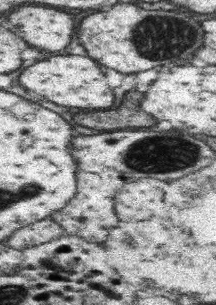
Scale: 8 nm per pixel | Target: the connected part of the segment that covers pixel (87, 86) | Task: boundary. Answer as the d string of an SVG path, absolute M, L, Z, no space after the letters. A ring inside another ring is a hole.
M49 56L47 60L41 60L21 74L21 84L27 90L33 90L59 106L69 108L91 108L91 110L105 110L113 106L113 90L107 86L105 74L97 66L93 58L87 56Z

